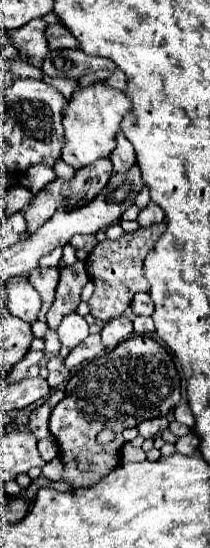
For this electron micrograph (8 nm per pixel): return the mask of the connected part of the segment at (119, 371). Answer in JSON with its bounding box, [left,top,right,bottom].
[49,335,181,487]

